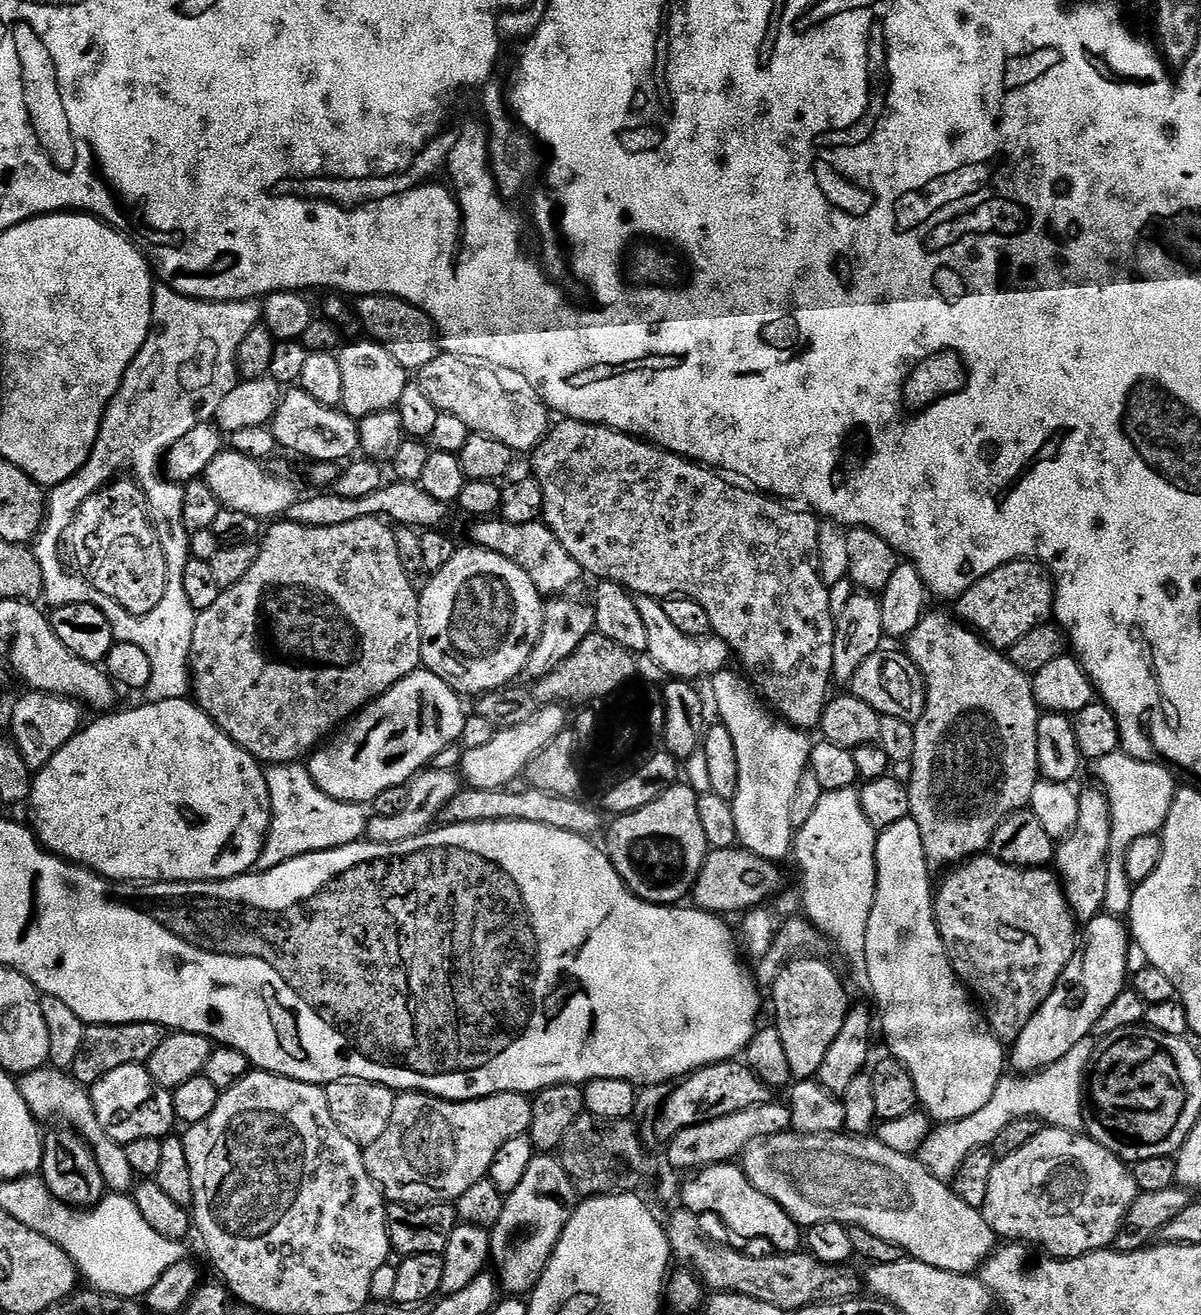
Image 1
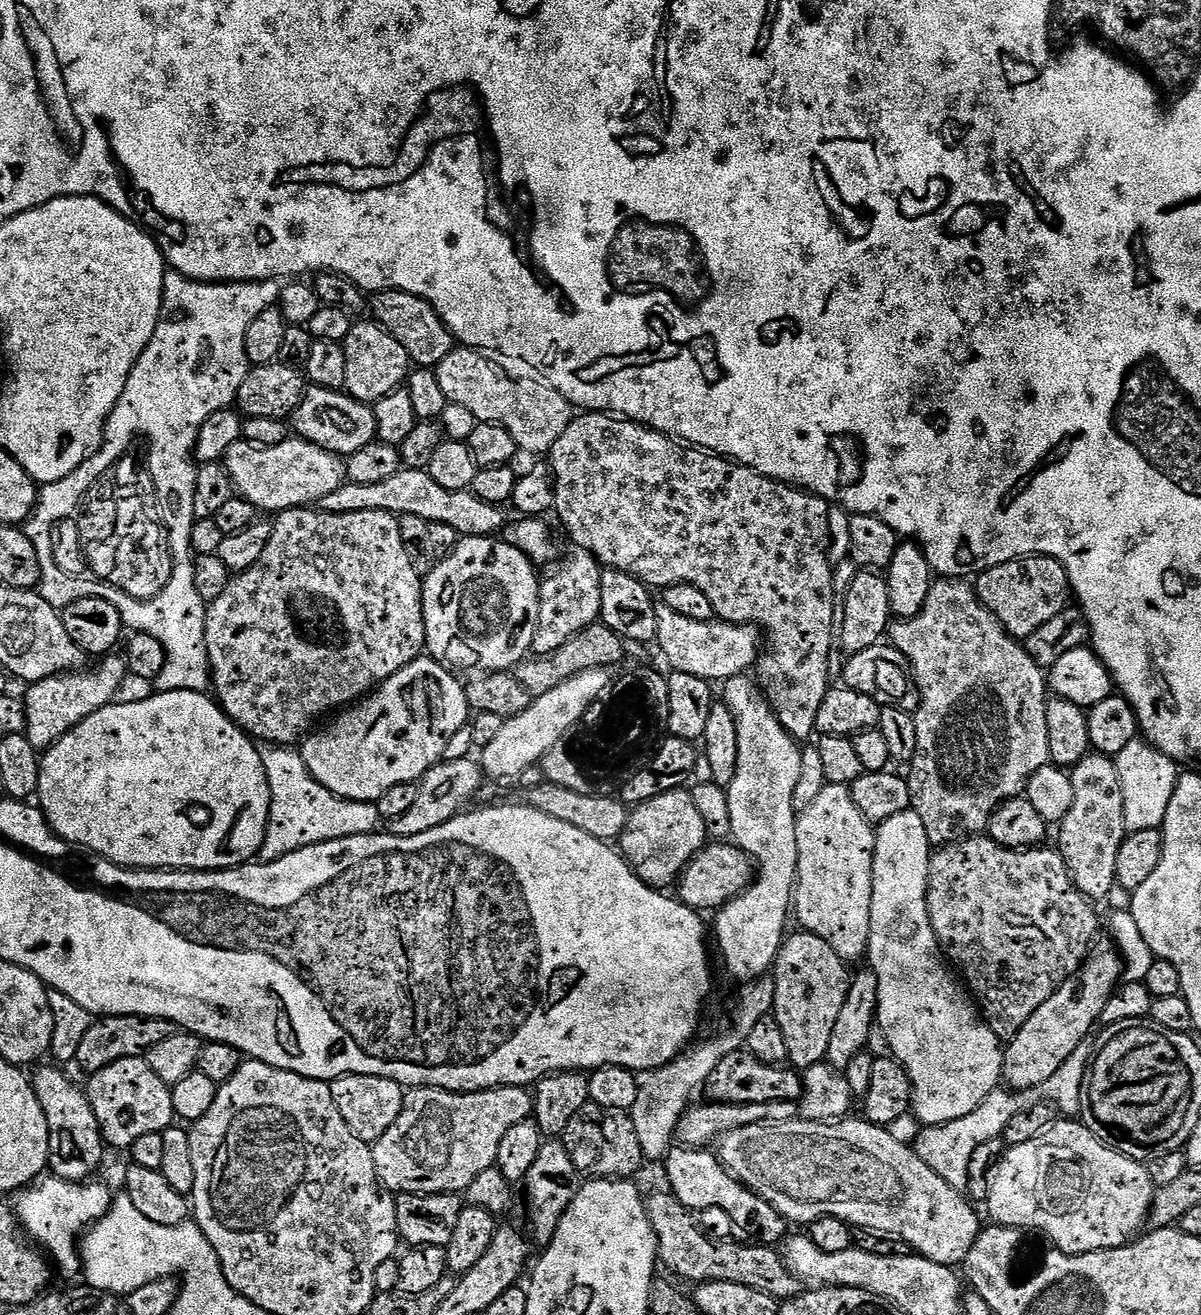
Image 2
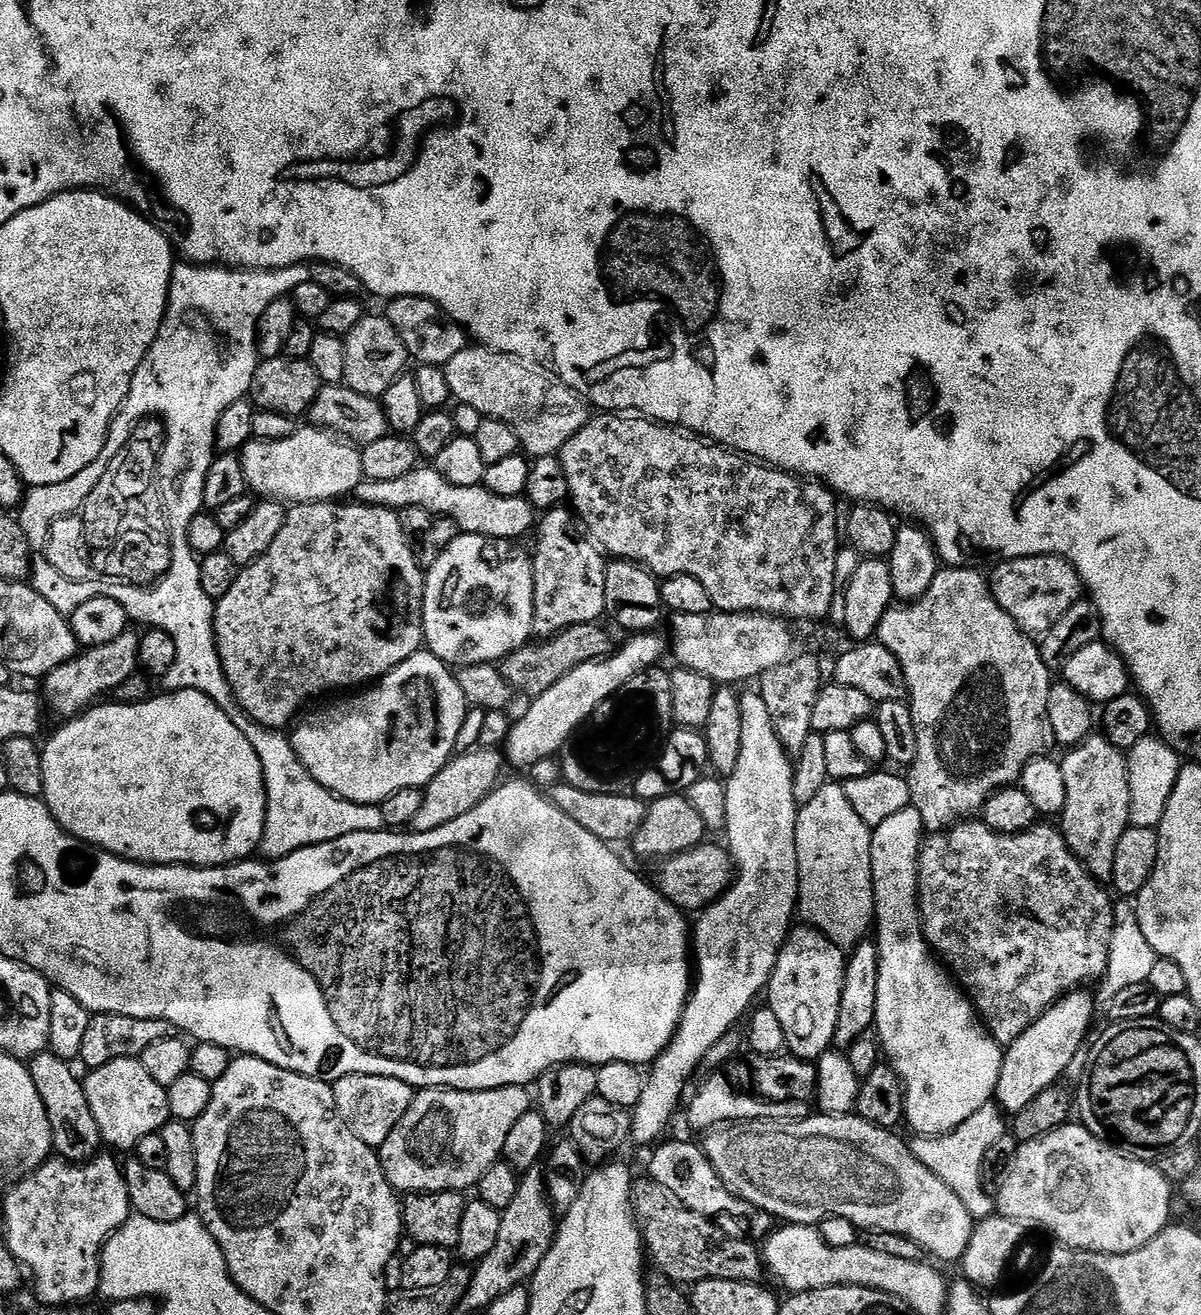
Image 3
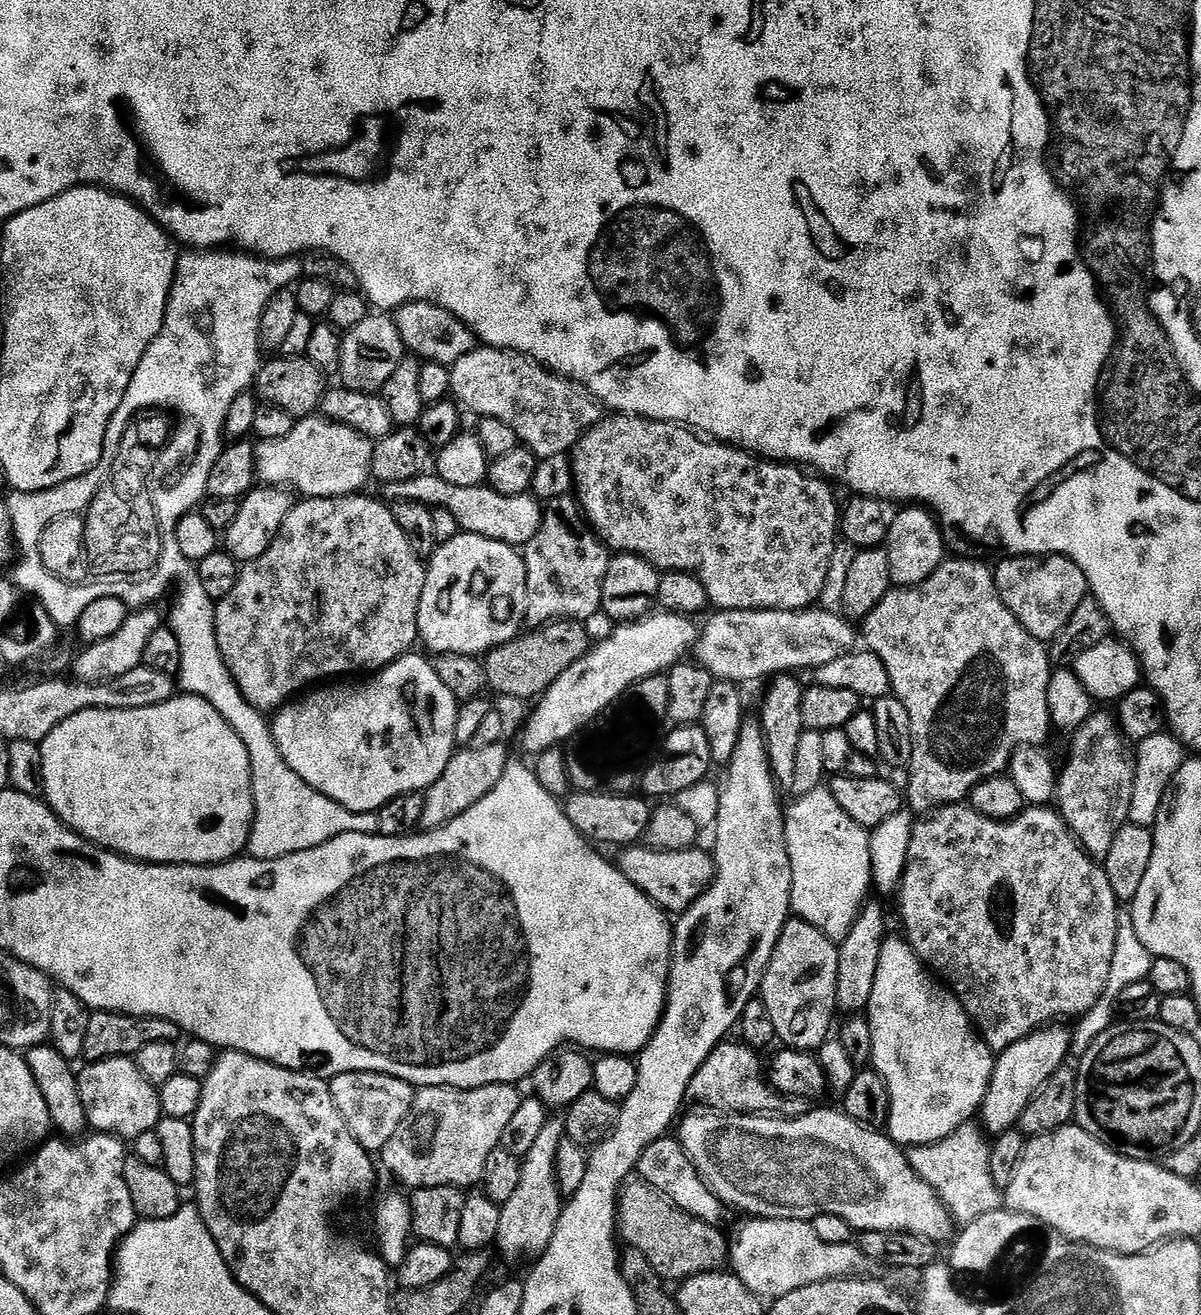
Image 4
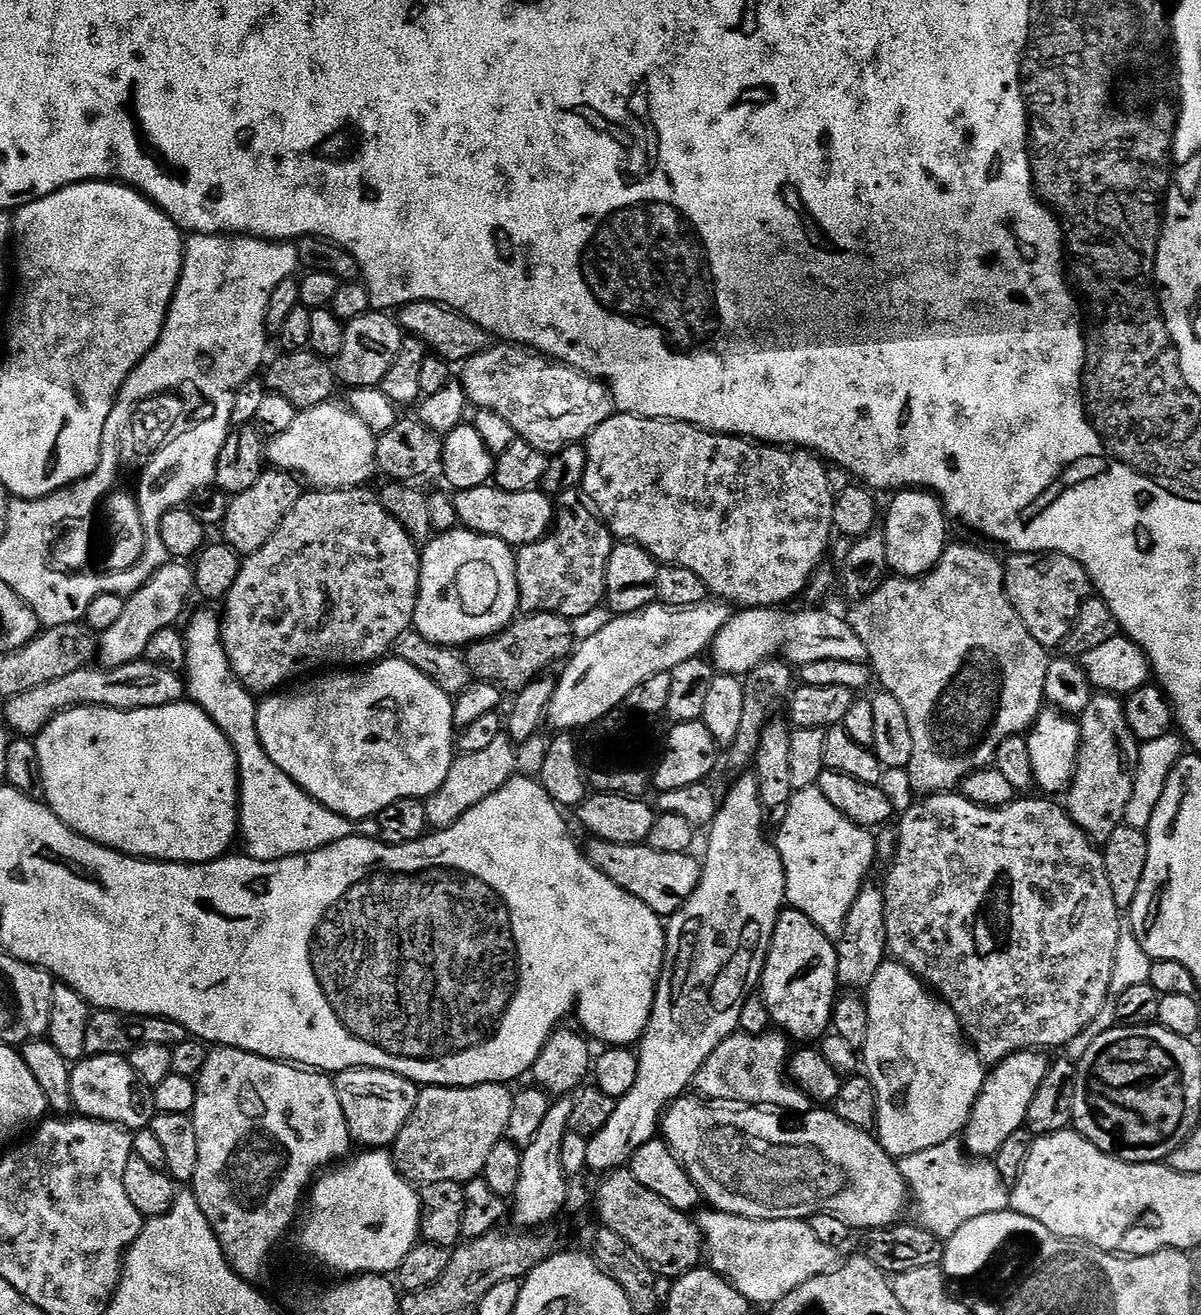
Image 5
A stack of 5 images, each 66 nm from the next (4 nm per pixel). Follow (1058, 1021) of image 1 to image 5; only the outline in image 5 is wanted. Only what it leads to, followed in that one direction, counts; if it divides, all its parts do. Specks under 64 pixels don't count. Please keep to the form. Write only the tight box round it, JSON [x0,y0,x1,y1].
[962,1050,1050,1158]

